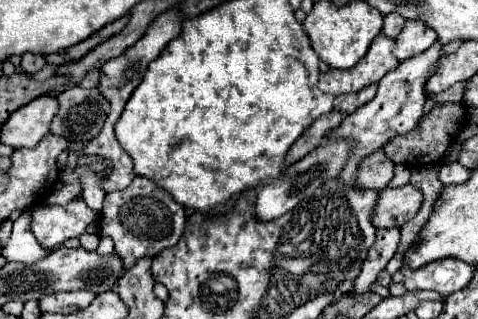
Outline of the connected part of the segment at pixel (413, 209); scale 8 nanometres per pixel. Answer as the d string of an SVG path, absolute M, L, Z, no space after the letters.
M412 184L402 188L384 188L378 194L378 204L374 212L374 224L378 228L402 226L412 220L422 204L422 192Z

